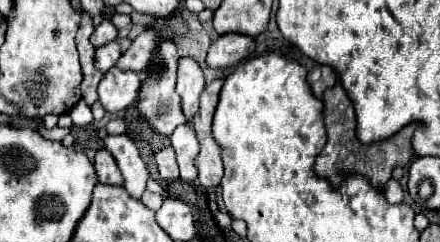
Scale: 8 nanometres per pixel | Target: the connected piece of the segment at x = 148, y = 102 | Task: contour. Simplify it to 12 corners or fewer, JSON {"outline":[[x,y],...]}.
{"outline":[[172,39],[160,43],[162,77],[142,83],[138,109],[158,133],[184,123],[174,93],[180,57]]}

